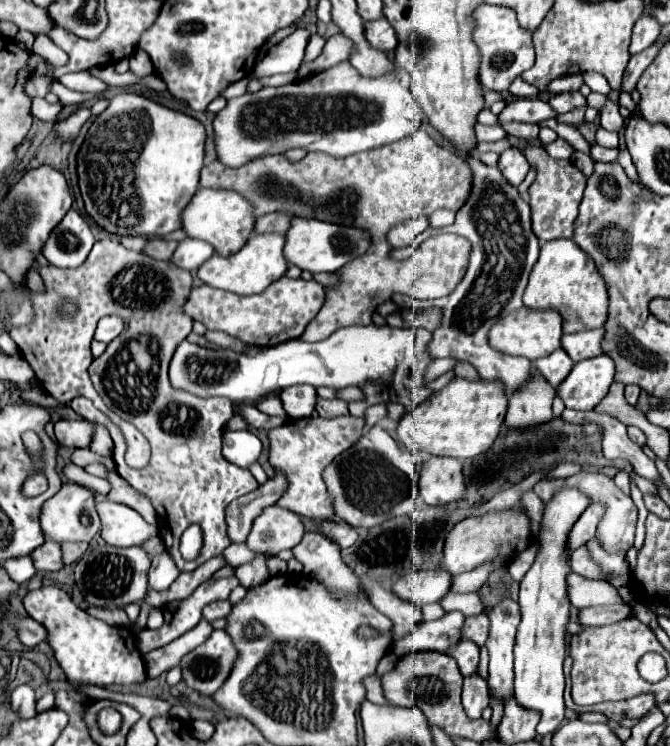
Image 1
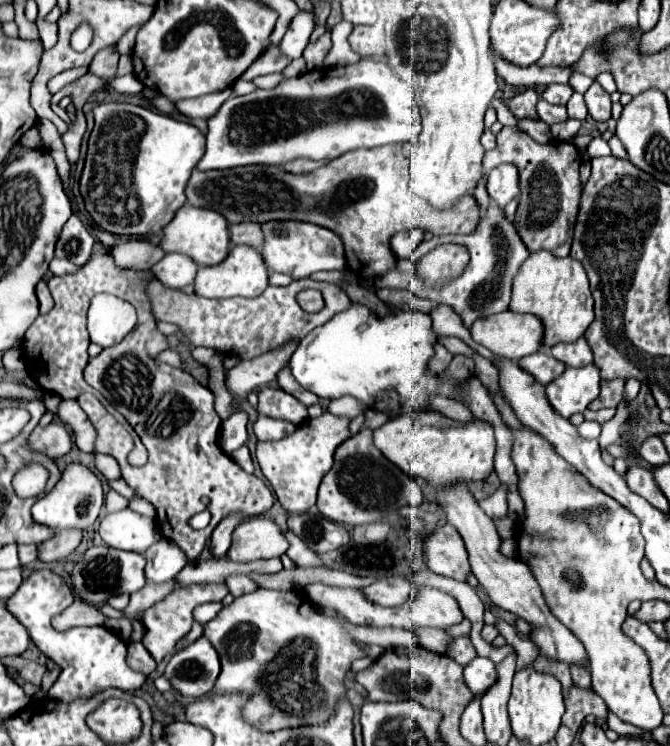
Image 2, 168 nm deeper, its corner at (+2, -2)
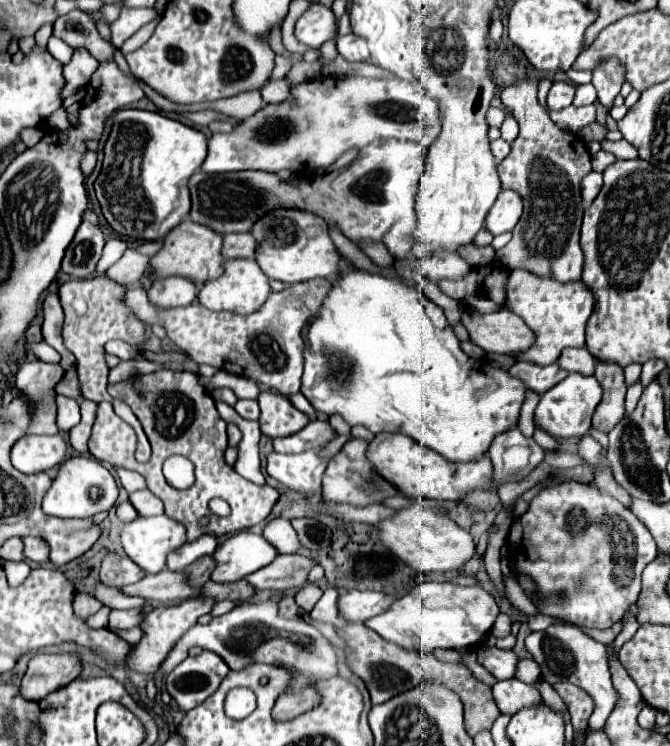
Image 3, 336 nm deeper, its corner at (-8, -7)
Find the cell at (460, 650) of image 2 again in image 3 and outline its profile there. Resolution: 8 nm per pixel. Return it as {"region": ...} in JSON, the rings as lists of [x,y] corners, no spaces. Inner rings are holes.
{"region":[[[479,647],[479,663],[495,677],[513,677],[515,675],[517,655],[513,651],[503,651],[497,647]]]}

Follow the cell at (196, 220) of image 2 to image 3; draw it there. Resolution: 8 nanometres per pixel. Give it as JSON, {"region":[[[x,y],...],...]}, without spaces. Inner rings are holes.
{"region":[[[185,219],[181,225],[171,229],[167,233],[163,247],[157,255],[151,257],[151,267],[153,267],[153,279],[155,277],[167,277],[167,273],[183,273],[183,277],[191,277],[197,285],[203,285],[209,279],[217,279],[223,275],[223,235],[213,231],[211,227],[193,223],[191,219]]]}

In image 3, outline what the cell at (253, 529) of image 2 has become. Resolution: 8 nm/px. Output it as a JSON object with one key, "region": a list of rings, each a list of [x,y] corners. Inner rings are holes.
{"region":[[[239,531],[223,541],[223,545],[219,545],[213,555],[217,569],[213,571],[211,581],[233,583],[267,567],[279,555],[279,551],[263,535]]]}

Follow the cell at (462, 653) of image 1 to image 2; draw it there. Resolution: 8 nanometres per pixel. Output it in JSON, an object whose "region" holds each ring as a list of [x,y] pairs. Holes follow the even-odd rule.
{"region":[[[475,658],[465,666],[465,682],[473,694],[487,692],[487,688],[493,686],[493,680],[497,680],[497,670],[489,658]]]}

